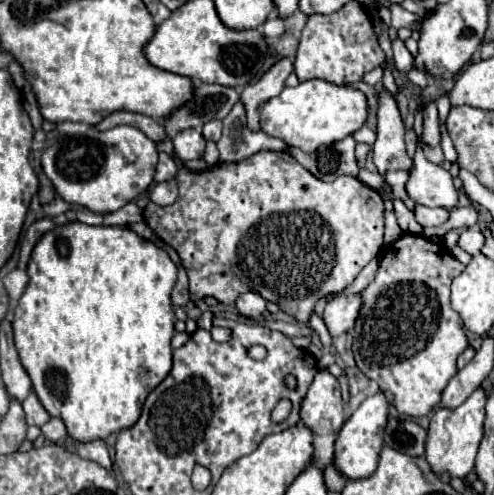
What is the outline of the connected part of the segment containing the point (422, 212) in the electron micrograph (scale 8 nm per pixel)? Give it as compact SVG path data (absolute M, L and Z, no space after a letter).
M416 205L416 221L422 227L438 227L448 219L448 211L446 209L430 209L424 205Z

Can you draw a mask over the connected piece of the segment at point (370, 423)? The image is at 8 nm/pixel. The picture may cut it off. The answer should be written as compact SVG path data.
M380 391L372 397L366 397L362 405L346 419L342 425L338 437L336 437L336 451L334 451L334 463L340 473L344 473L348 479L364 479L370 477L376 471L378 455L384 441L384 429L388 423L388 399Z

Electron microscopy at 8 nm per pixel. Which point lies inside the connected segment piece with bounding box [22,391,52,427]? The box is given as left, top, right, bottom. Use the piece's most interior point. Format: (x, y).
(35, 413)

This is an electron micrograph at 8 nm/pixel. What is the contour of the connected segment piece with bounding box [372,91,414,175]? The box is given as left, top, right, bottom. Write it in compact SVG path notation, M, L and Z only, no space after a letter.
M388 91L380 93L378 107L378 141L372 147L373 162L378 172L383 175L387 169L412 171L414 161L406 153L404 145L404 123L396 107L394 97Z

